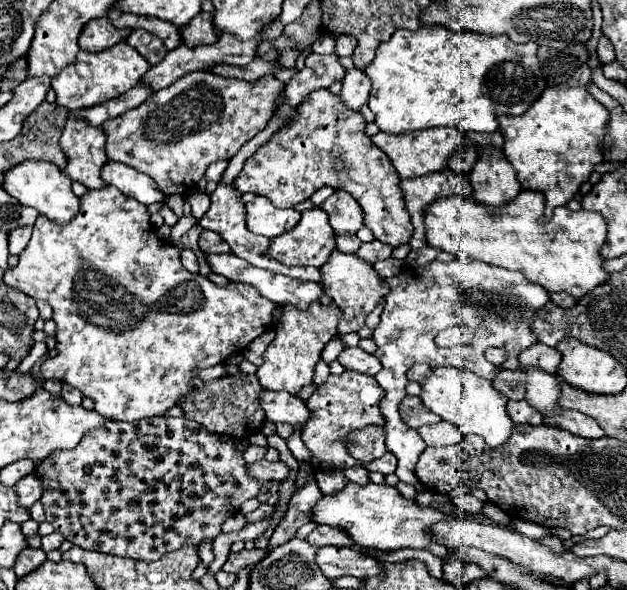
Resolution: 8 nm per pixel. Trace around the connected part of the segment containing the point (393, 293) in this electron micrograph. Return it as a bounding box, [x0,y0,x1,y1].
[372,259,550,483]

